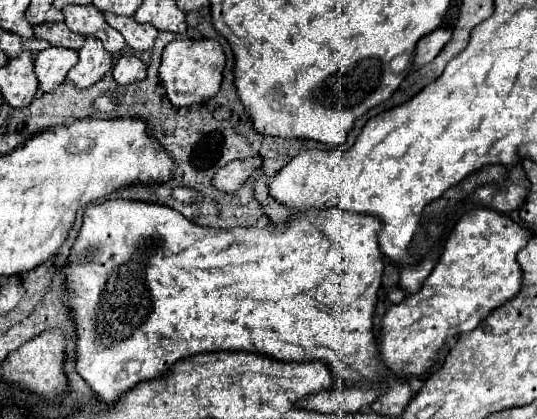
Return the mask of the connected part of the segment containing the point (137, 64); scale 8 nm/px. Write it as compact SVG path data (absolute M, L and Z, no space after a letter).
M126 52L118 58L112 74L118 84L130 84L136 80L144 80L146 78L146 64L138 56Z

